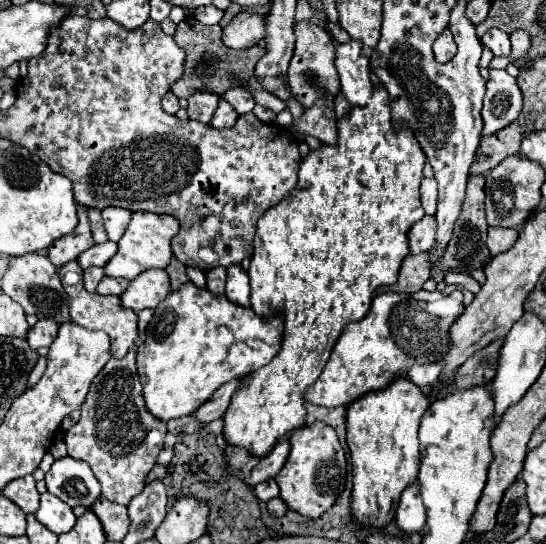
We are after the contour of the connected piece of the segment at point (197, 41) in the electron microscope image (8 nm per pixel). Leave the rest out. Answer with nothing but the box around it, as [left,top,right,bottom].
[172,16,266,98]

